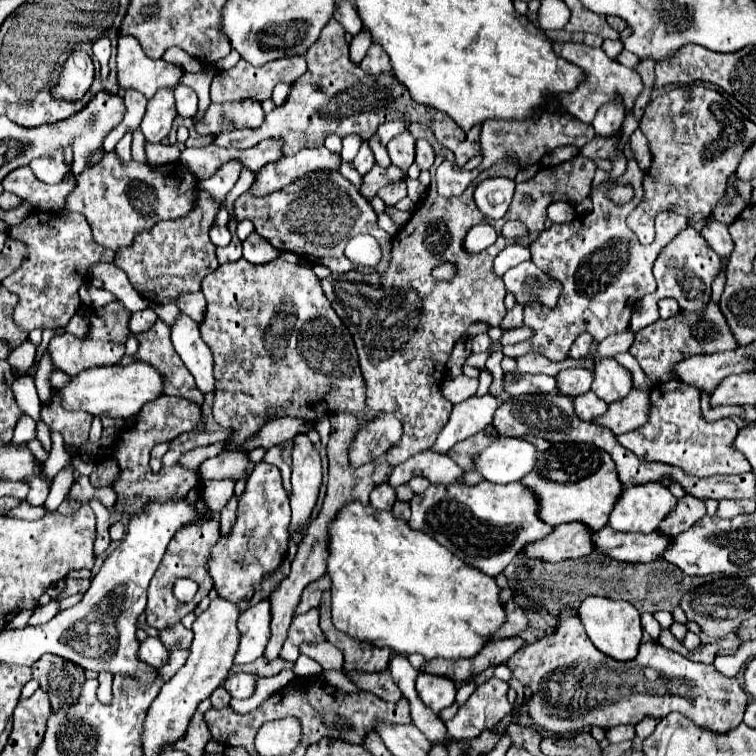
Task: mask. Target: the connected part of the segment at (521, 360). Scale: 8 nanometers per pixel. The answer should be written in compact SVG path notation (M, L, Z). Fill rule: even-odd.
M593 341L590 350L586 357L574 360L566 358L562 362L550 362L548 358L540 356L540 354L526 354L526 356L518 356L516 360L516 370L514 372L506 372L502 382L516 382L518 376L524 374L548 374L548 376L556 376L560 370L567 368L586 368L593 370L594 368L594 354L596 354L597 343Z

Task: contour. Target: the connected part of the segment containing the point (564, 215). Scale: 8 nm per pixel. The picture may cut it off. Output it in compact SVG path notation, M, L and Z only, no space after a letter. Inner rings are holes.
M554 202L548 208L548 218L552 220L552 224L566 224L572 222L578 216L576 208L568 202Z

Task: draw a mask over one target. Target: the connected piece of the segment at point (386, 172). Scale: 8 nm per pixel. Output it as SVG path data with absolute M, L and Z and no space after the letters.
M374 166L368 174L362 176L362 184L360 184L360 194L366 198L366 200L372 200L376 196L376 192L390 184L390 182L396 182L396 180L404 180L404 172L400 168L380 168L380 166Z

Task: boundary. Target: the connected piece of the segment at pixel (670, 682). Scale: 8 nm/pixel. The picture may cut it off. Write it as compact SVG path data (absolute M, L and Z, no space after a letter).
M570 606L562 608L558 612L558 618L560 618L558 628L552 634L544 636L534 644L528 644L524 650L516 652L506 662L506 666L512 672L512 678L520 680L526 688L532 690L532 696L526 698L526 706L528 706L528 716L532 718L538 730L544 730L558 738L568 738L578 732L584 732L584 726L610 728L610 726L628 724L628 722L636 724L644 716L664 718L670 712L680 712L686 718L690 718L696 726L716 734L726 734L742 724L748 698L736 678L728 678L720 674L712 664L692 662L682 654L656 644L654 640L640 644L638 656L634 660L620 662L602 654L598 648L594 648L594 644L590 644L582 628L582 622L578 620L578 614Z

